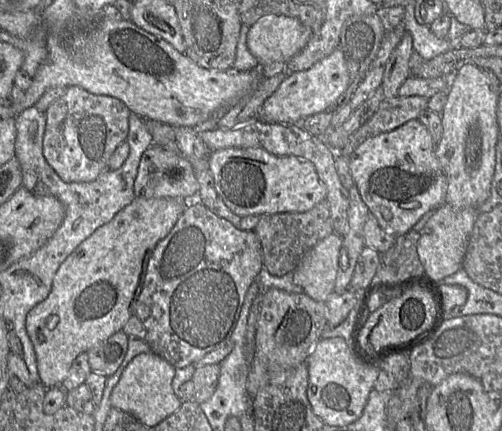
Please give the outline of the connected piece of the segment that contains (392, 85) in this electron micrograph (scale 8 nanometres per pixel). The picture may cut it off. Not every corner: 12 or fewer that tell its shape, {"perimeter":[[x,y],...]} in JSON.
{"perimeter":[[405,32],[384,68],[384,100],[411,75],[412,36]]}

